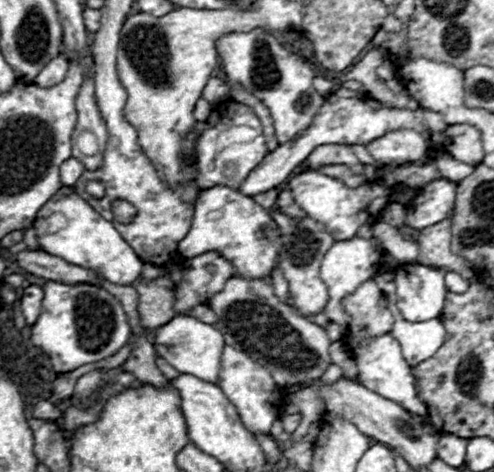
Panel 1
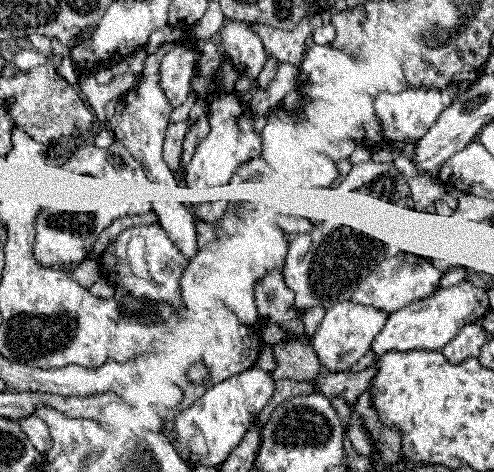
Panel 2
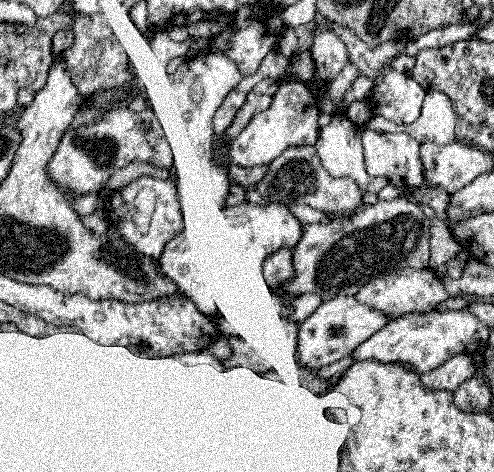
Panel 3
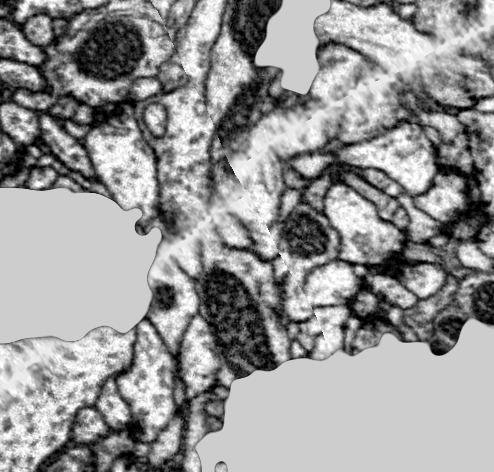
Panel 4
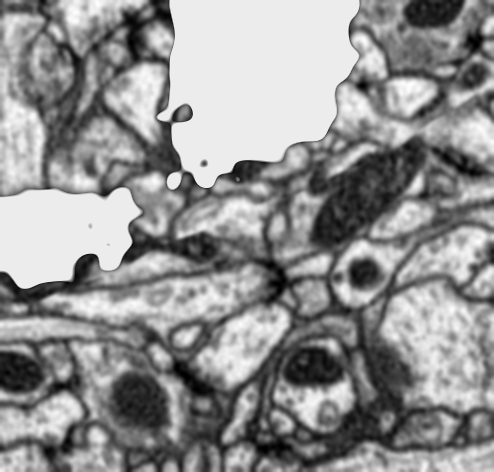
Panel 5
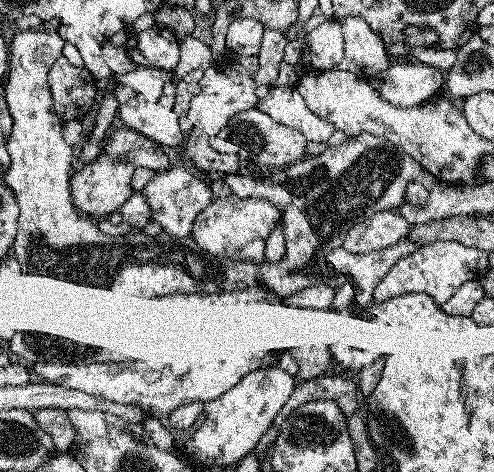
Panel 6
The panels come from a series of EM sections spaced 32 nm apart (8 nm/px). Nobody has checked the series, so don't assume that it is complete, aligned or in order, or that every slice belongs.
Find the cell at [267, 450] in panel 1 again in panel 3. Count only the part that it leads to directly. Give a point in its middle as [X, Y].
[459, 303]

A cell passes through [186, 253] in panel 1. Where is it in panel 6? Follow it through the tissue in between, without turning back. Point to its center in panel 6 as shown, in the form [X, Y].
[239, 228]

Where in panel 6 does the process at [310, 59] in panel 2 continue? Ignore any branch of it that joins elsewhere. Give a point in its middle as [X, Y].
[325, 41]

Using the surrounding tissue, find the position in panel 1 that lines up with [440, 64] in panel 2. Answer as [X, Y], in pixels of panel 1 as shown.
[443, 392]

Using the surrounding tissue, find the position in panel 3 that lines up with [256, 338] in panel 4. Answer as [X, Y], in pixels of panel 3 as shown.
[377, 234]

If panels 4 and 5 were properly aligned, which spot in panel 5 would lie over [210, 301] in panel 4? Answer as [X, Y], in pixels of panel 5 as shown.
[350, 229]

